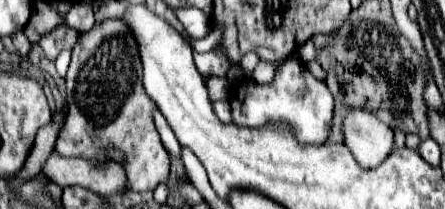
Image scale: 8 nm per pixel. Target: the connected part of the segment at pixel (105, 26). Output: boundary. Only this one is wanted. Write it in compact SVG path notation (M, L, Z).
M105 19L93 25L91 31L81 33L73 47L73 59L65 79L69 115L57 137L55 151L63 157L71 155L109 163L107 149L113 147L125 155L123 169L129 187L141 183L145 191L151 191L159 183L165 183L169 179L169 155L153 123L157 105L153 105L141 83L143 63L131 27L123 19Z

